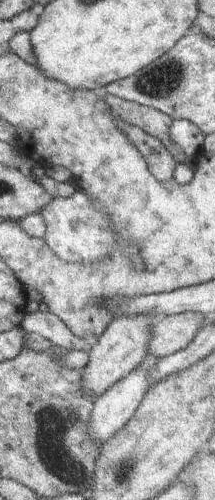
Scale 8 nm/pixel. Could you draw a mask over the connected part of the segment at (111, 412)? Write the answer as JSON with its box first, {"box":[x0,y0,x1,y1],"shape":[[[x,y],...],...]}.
{"box":[89,354,160,445],"shape":[[[148,354],[136,369],[130,371],[125,378],[118,380],[110,389],[96,397],[89,421],[89,434],[97,441],[98,445],[102,445],[110,436],[124,427],[138,409],[146,392],[151,388],[149,370],[157,364],[159,359],[160,357],[154,354]]]}

